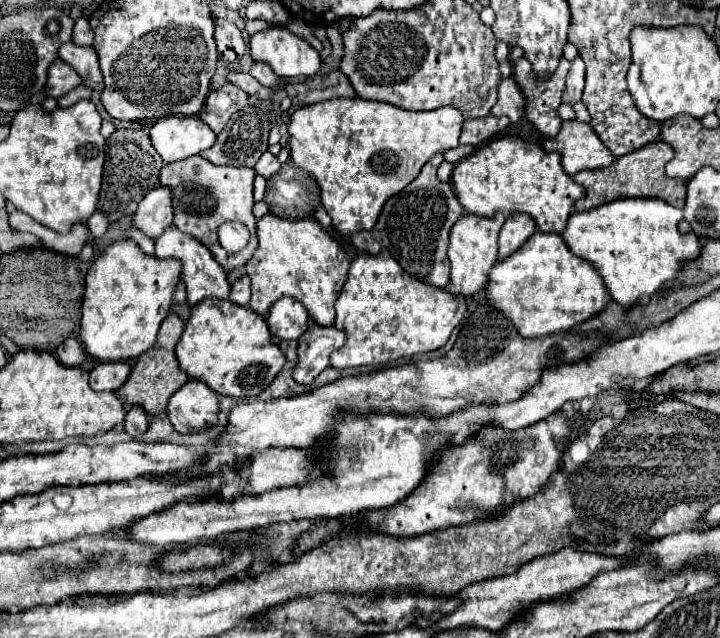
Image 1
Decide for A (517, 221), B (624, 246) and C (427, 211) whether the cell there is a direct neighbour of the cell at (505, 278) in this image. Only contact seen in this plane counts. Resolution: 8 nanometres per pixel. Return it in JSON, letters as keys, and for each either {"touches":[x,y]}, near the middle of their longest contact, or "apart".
{"A":{"touches":[519,247]},"B":{"touches":[590,263]},"C":"apart"}

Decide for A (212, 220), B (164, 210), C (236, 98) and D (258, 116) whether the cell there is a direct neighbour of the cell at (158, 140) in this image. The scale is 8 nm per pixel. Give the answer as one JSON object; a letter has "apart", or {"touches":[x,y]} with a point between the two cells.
{"A":{"touches":[183,159]},"B":"apart","C":{"touches":[206,124]},"D":{"touches":[211,145]}}

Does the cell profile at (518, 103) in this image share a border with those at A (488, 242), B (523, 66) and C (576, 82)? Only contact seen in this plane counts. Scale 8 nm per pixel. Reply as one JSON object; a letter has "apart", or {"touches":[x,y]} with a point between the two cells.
{"A":"apart","B":{"touches":[521,92]},"C":"apart"}

